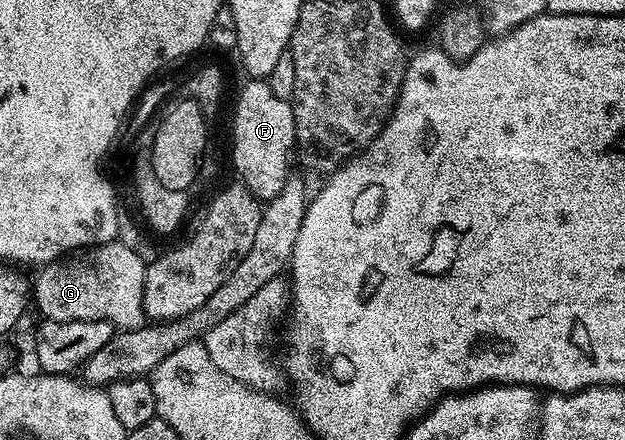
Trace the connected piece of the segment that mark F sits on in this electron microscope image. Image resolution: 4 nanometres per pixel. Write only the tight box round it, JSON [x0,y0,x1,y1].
[230,80,295,200]

